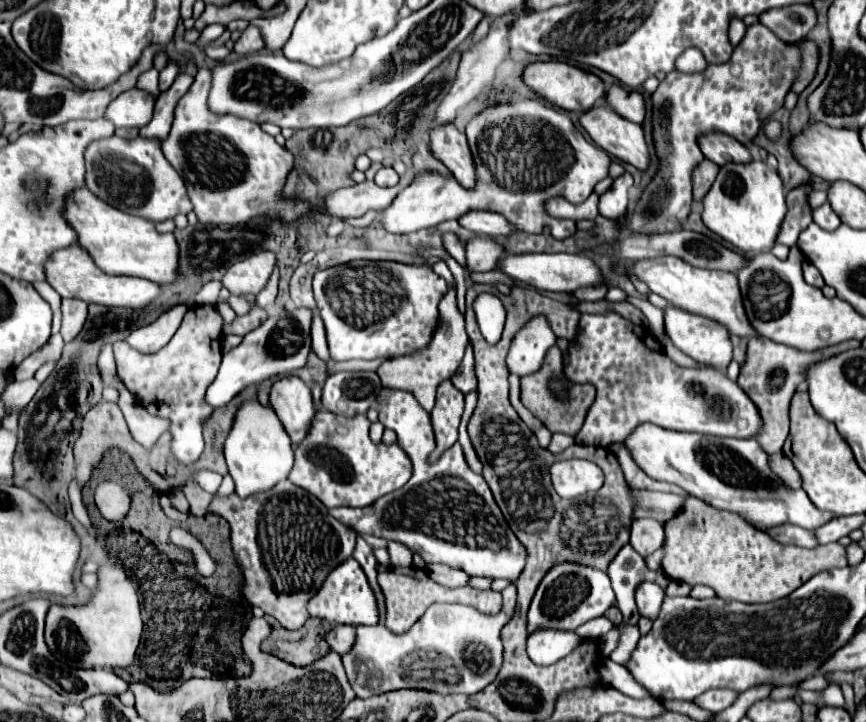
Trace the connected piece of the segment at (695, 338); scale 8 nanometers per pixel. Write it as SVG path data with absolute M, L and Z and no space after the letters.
M670 304L664 308L664 324L666 324L666 334L672 340L672 344L678 350L682 350L686 356L726 370L726 366L732 360L732 342L730 342L730 332L726 330L726 326L722 326L720 322L716 322L712 318L690 314L690 312L670 306Z

